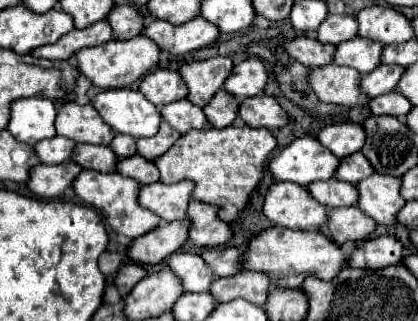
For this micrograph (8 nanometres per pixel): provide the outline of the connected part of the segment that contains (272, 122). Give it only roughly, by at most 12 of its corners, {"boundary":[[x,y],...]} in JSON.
{"boundary":[[244,98],[238,118],[252,128],[278,130],[288,122],[276,98]]}

